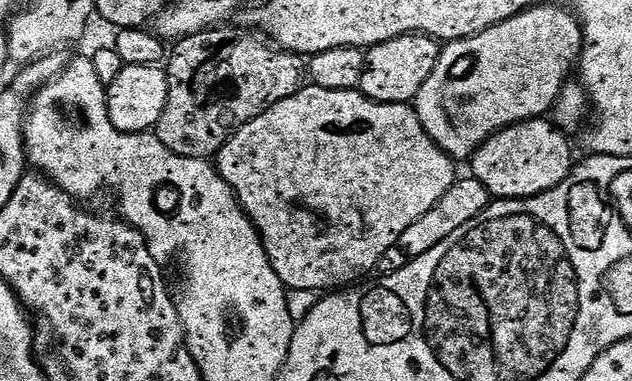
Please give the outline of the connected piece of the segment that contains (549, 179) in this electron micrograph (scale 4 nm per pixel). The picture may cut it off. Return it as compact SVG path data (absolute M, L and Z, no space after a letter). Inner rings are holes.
M550 119L526 120L493 134L469 161L470 175L485 186L495 200L533 198L553 190L571 173L571 144L568 133L556 128Z

